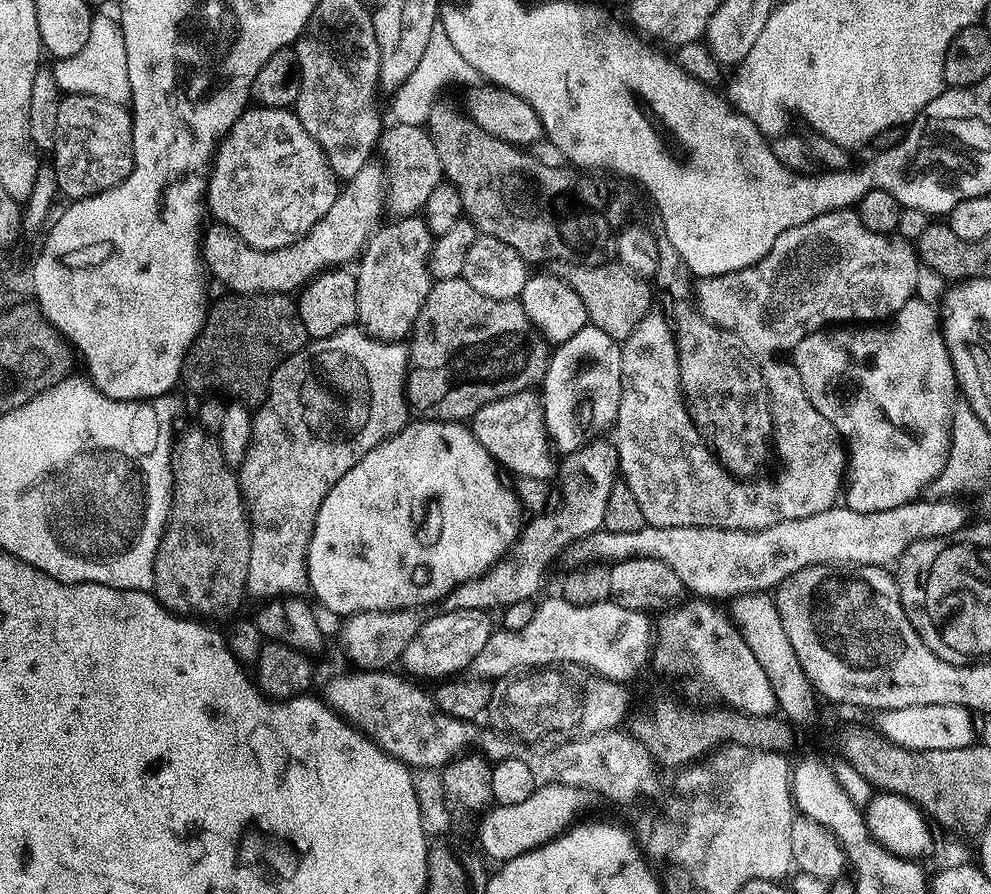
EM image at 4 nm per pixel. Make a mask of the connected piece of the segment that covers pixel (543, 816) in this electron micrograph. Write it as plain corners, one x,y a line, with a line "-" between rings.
544,782
536,787
530,798
526,798
526,802
514,802
514,806
496,804
483,813
484,825
480,828
480,836
484,839
483,855
495,862
513,860
542,846
547,840
553,840
564,829
572,827
579,817
576,815
584,804
584,796
583,791
574,790
570,785

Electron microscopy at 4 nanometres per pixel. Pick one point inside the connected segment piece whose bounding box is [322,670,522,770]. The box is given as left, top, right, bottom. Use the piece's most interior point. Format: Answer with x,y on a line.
401,719

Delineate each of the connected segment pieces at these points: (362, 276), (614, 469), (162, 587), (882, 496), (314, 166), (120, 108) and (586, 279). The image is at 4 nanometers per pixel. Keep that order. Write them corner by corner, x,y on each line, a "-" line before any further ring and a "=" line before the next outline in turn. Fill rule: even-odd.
420,214
397,215
389,224
381,223
369,236
368,243
365,244
363,252
358,257
360,268
355,269
356,285
358,286
356,319
359,327
363,328
368,335
379,340
400,342
411,333
434,283
432,275
428,273
428,255
432,252
433,239
427,222
=
597,438
576,452
567,453
558,464
560,480
560,501
556,508
533,515
532,521
525,523
512,547
488,572
483,572
470,582
462,582
445,596
442,608
445,612
454,610
503,610
514,602
532,600
541,595
540,587
552,568
552,563
560,555
567,553
577,540
585,540
604,527
606,502
609,501
611,488
618,481
620,463
615,443
-
564,460
564,461
563,461
-
537,595
537,596
536,596
=
199,427
188,428
184,433
177,435
172,450
172,501
168,511
168,521
164,527
164,533
160,539
160,545
154,558
154,582
151,591
157,600
179,616
190,616
193,618
212,618
208,616
220,616
228,612
240,599
245,599
247,586
247,572
250,566
252,542
252,526
248,518
248,509
244,503
244,495
240,492
240,477
234,471
233,465
224,459
220,449
220,441
213,433
=
913,298
898,310
895,316
887,322
868,322
863,326
825,326
817,332
806,334
802,342
798,342
790,353
790,362
796,368
798,378
802,378
802,386
806,390
806,398
834,426
834,430
841,440
846,442
846,487
842,496
846,506
855,512
877,512
878,510
890,510
894,506
908,504
921,495
920,492
927,489
942,474
948,457
948,443
950,442
950,430
952,429
952,407
958,398
958,385
956,382
956,367
948,353
948,347
944,341
944,329
941,317
921,298
=
249,106
245,108
244,113
234,122
234,126
220,140
216,148
216,154
212,157
212,166
208,174
208,191
206,193
206,208
210,213
211,219
217,224
224,224
225,227
232,229
237,238
254,246
258,250
278,250
290,246
295,240
300,240
308,234
317,222
334,206
338,195
338,178
330,170
330,162
326,154
321,150
320,144
306,134
302,122
296,116
295,111
288,108
264,108
259,106
=
65,95
58,106
58,126
54,129
54,150
50,154
50,164
56,170
56,186
61,193
68,195
69,201
81,200
99,192
118,186
130,174
132,169
132,113
125,105
108,102
103,98
87,95
=
576,262
565,267
568,269
563,269
564,281
575,290
578,298
582,298
582,302
586,306
589,325
602,330
604,335
614,338
618,342
623,342
653,307
653,289
645,277
636,276
629,268
622,266
619,262
611,262
612,264
588,263
592,262

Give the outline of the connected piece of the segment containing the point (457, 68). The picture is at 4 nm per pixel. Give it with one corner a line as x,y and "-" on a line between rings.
437,24
433,28
432,34
426,46
421,60
416,66
416,70
404,80
393,94
392,114
395,123
404,123
406,125
422,126
427,123
430,111
438,103
442,88
450,84
466,84
468,88
475,87
481,83
482,77
478,70
467,64
458,50
455,50
453,42
447,37
444,28

